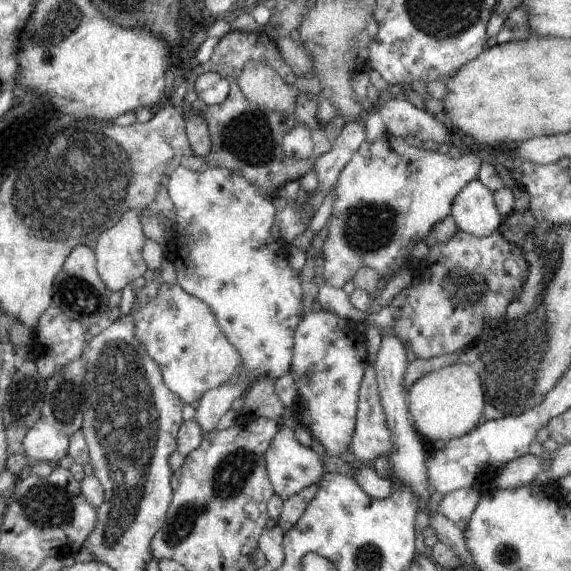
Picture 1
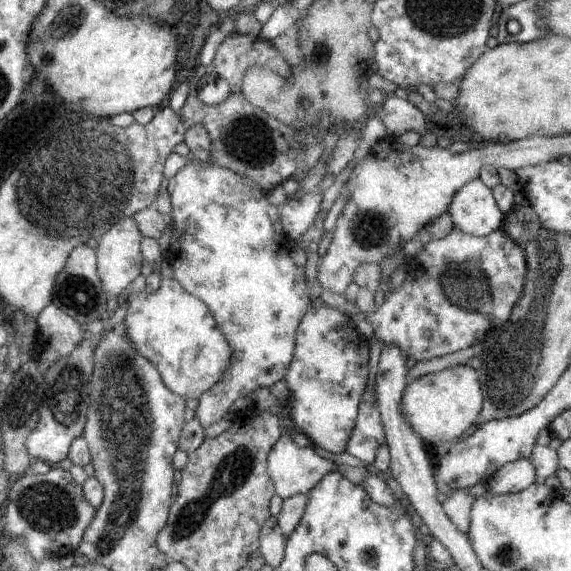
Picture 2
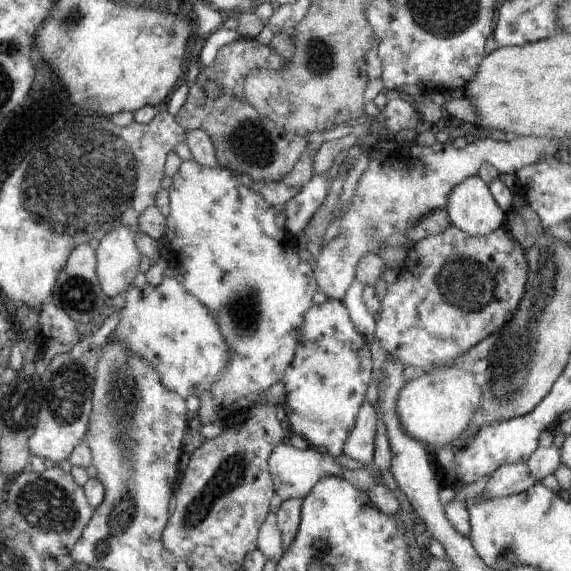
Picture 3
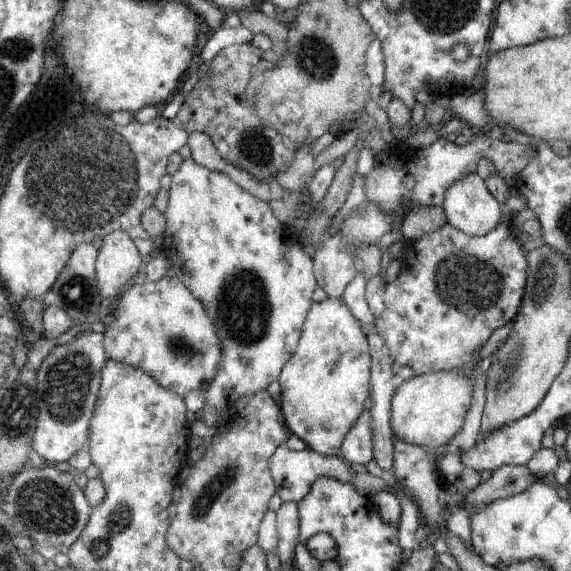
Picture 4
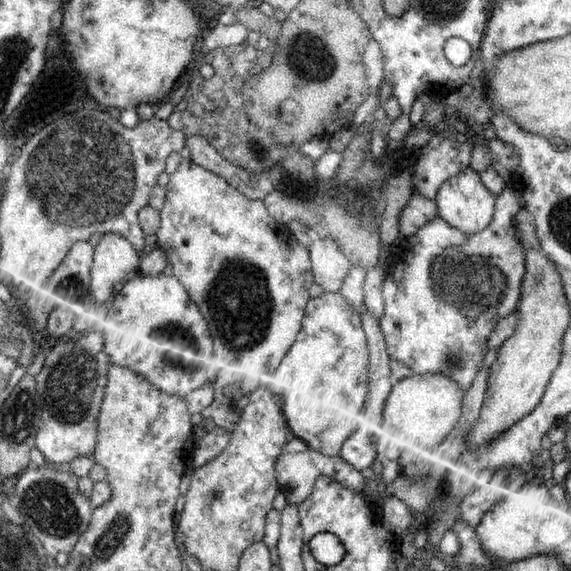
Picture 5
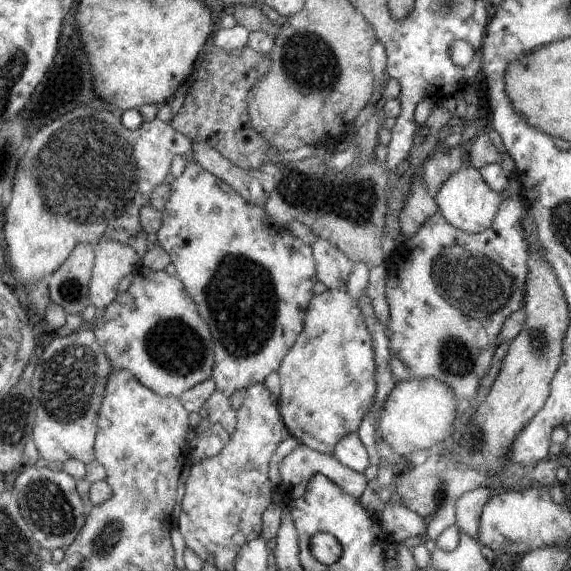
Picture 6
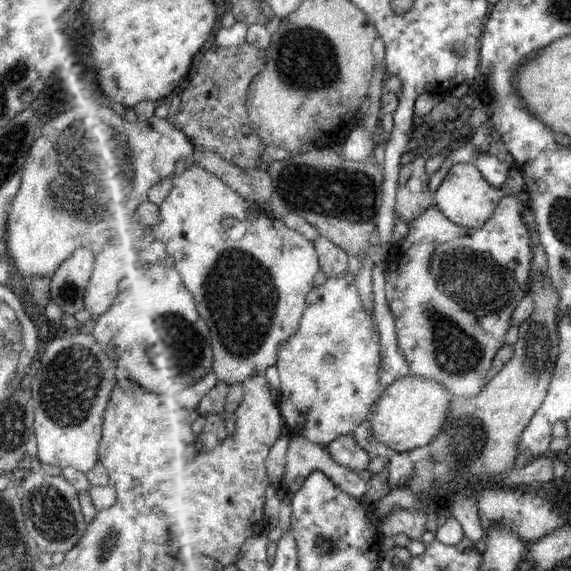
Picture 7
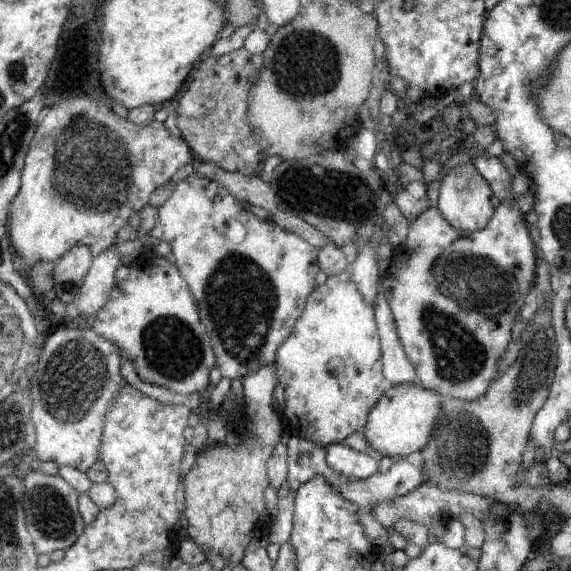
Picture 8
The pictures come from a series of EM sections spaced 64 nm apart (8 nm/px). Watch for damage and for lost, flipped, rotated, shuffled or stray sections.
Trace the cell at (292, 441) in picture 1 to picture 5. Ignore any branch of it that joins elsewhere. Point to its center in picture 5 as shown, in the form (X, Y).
(296, 471)

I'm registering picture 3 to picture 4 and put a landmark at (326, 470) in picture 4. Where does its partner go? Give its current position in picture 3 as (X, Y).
(326, 470)

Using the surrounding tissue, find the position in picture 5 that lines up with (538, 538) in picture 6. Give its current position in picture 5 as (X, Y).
(541, 539)

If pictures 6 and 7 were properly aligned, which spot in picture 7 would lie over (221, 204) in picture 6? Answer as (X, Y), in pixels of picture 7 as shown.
(220, 200)

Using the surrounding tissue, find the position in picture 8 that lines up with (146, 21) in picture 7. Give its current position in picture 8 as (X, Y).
(147, 25)

